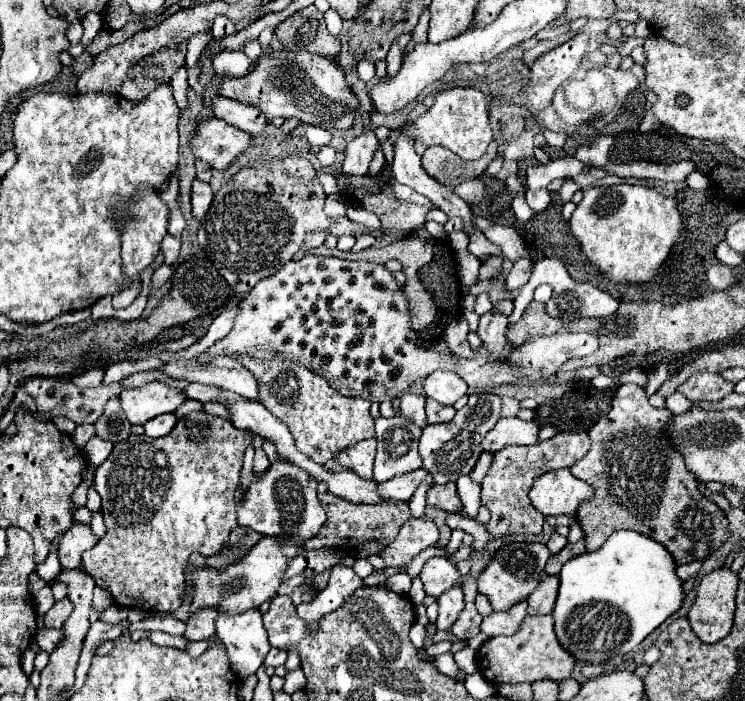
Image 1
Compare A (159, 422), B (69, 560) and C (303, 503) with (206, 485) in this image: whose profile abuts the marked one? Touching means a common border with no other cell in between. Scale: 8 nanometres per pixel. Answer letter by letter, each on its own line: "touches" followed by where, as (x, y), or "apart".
A: touches (162, 435)
B: touches (87, 549)
C: touches (236, 514)

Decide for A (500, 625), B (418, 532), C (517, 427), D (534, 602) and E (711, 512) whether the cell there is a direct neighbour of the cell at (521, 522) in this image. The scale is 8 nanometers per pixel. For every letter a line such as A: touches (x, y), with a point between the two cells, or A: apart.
A: apart
B: apart
C: touches (517, 444)
D: apart
E: touches (587, 450)

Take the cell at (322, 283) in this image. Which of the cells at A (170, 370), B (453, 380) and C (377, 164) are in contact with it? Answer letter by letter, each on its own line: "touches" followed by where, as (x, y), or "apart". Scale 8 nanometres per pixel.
A: touches (211, 360)
B: touches (439, 369)
C: apart

